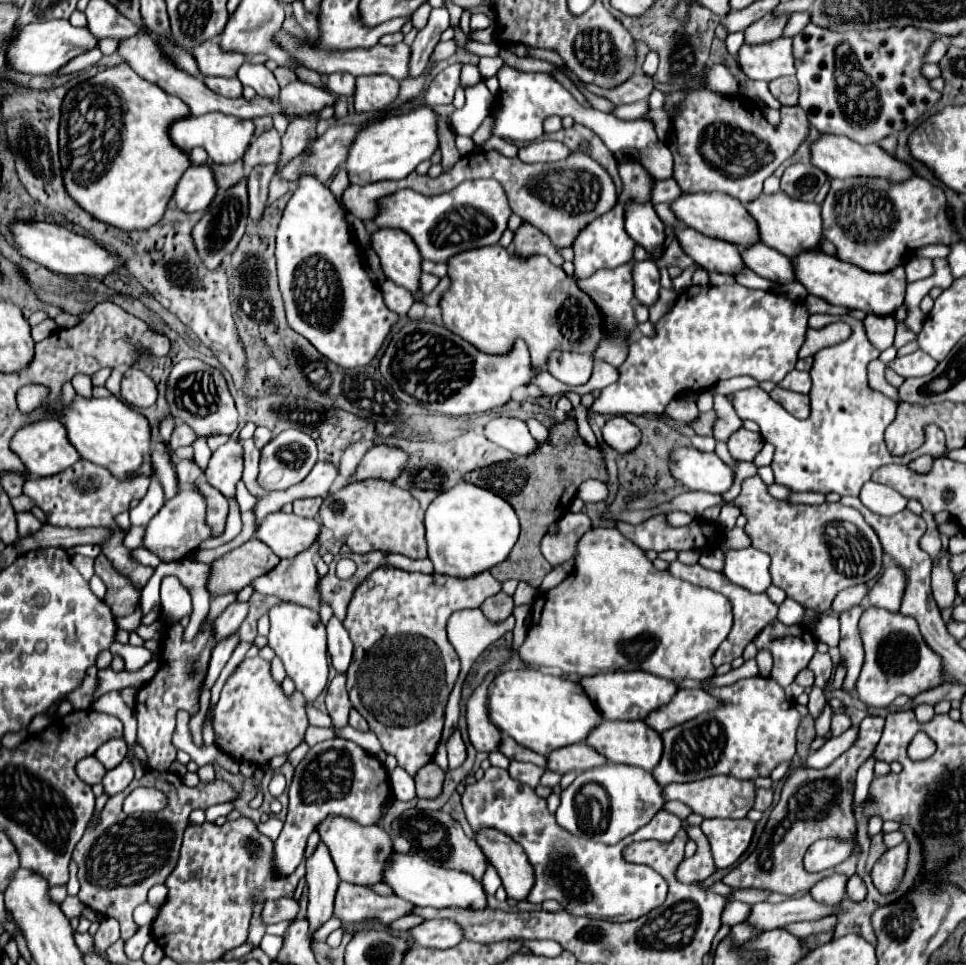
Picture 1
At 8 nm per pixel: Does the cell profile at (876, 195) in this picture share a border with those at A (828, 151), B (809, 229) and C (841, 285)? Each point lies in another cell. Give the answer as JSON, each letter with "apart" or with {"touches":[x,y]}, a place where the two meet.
{"A":{"touches":[874,177]},"B":{"touches":[822,222]},"C":{"touches":[863,268]}}

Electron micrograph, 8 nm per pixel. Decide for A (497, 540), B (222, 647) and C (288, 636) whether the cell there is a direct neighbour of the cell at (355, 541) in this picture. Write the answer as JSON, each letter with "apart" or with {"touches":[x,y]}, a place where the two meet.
{"A":{"touches":[425,533]},"B":"apart","C":"apart"}

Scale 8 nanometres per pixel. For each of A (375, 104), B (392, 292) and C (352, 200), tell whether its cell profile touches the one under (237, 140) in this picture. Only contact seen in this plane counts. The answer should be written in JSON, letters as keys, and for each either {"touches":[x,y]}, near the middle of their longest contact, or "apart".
{"A":"apart","B":"apart","C":"apart"}

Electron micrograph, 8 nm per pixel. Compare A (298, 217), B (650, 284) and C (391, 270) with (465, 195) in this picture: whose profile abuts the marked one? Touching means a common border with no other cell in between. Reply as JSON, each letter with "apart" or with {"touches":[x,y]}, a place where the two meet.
{"A":"apart","B":"apart","C":{"touches":[408,236]}}

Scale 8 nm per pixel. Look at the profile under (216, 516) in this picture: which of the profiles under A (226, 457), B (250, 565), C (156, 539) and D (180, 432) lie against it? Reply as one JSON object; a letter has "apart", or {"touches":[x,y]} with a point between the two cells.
{"A":{"touches":[214,488]},"B":"apart","C":{"touches":[205,510]},"D":"apart"}

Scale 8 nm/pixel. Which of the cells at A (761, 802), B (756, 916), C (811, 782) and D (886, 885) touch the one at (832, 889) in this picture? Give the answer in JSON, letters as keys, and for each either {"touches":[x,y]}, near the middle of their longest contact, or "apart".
{"A":"apart","B":{"touches":[819,901]},"C":{"touches":[828,876]},"D":"apart"}

